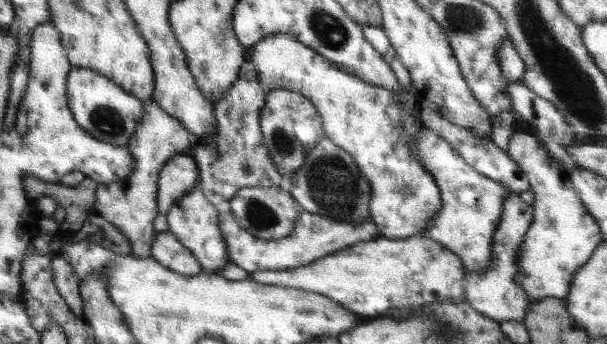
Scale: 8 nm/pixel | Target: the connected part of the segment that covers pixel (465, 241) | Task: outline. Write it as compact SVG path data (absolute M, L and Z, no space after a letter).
M422 125L412 144L414 153L420 157L425 170L435 178L441 192L441 211L430 220L428 229L421 236L434 239L446 245L457 254L465 269L479 273L491 267L493 261L493 233L498 229L503 216L503 201L513 191L499 182L479 173L458 155L447 140Z

